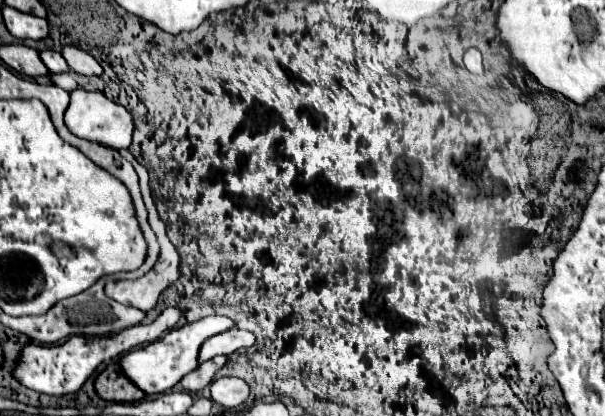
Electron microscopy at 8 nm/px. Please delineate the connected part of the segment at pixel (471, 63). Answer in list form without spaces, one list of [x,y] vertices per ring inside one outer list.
[[[469,49],[465,53],[465,67],[475,73],[475,75],[481,75],[483,73],[483,63],[481,63],[481,53],[479,49]]]

